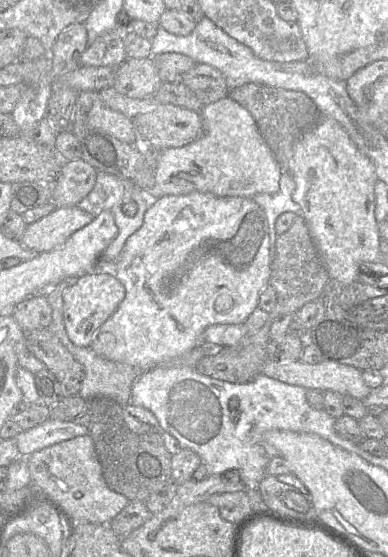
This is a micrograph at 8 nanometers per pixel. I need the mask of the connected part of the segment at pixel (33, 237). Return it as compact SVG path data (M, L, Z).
M79 206L57 208L27 225L20 242L38 254L49 252L63 245L76 231L91 223L94 217Z

